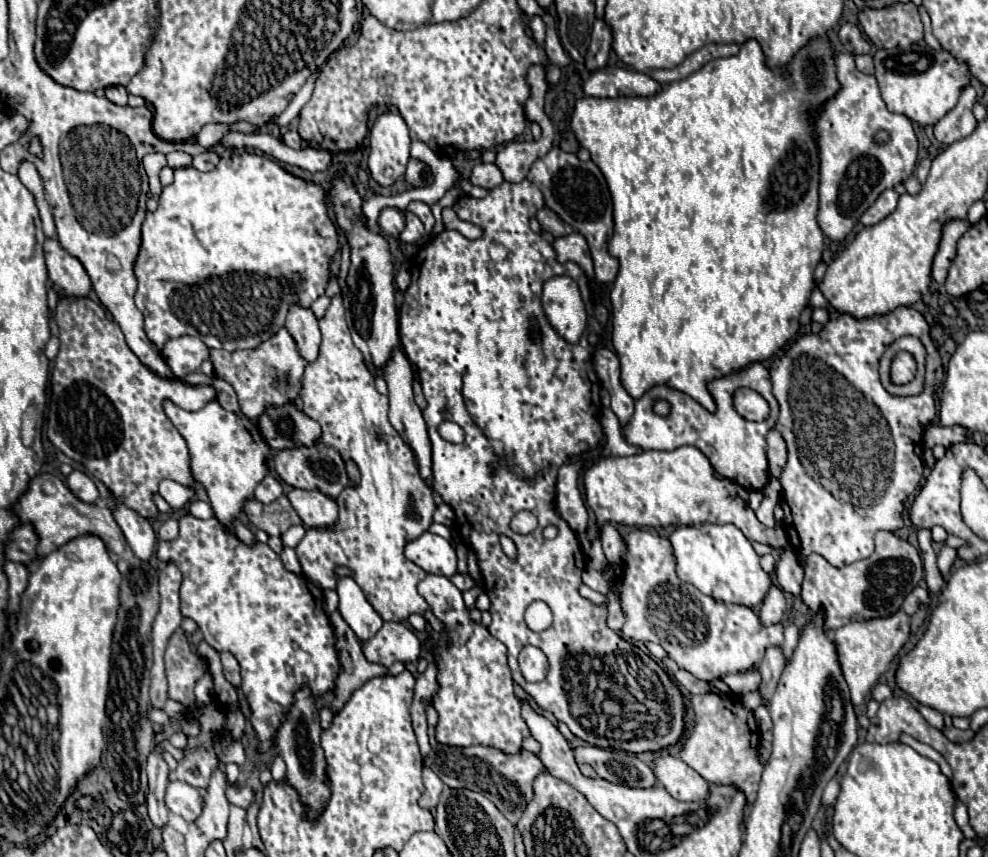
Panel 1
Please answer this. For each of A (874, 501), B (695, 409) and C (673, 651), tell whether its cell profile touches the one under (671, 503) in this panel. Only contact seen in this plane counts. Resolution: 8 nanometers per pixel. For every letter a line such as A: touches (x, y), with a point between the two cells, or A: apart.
A: touches (787, 535)
B: touches (682, 446)
C: touches (641, 527)

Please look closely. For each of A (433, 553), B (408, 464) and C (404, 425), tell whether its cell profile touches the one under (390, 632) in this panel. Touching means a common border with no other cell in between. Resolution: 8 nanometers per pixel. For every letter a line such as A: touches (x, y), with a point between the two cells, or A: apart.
A: apart
B: touches (393, 621)
C: apart

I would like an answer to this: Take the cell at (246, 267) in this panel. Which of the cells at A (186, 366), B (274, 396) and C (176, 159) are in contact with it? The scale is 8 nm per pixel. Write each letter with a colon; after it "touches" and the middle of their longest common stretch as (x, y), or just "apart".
A: touches (191, 336)
B: touches (248, 349)
C: touches (181, 167)

